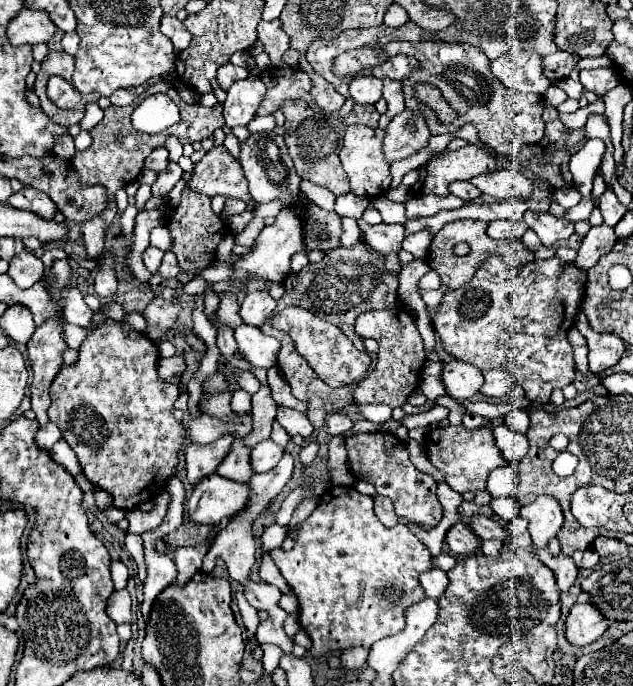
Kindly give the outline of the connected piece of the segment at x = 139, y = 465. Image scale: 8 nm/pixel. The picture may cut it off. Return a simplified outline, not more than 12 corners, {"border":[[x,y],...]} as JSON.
{"border":[[88,325],[48,409],[114,507],[154,499],[186,431],[156,343]]}

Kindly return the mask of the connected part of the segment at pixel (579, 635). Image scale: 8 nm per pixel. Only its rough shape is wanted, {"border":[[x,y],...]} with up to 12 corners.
{"border":[[576,603],[566,639],[588,645],[610,627],[592,603]]}

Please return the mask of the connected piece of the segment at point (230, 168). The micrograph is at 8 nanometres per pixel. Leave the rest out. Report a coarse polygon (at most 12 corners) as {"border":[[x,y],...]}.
{"border":[[214,145],[196,163],[190,189],[254,203],[238,159]]}

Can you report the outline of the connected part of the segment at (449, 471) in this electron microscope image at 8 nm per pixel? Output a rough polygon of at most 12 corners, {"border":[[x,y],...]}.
{"border":[[438,427],[430,463],[458,493],[506,465],[490,427]]}

